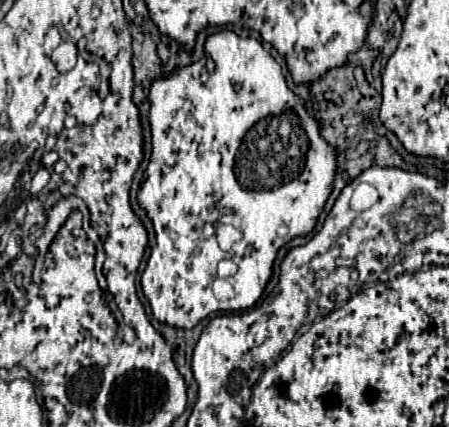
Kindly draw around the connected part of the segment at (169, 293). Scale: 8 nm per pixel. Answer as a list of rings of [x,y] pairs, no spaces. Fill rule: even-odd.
[[[221,30],[213,32],[205,40],[203,48],[205,54],[197,62],[155,78],[149,88],[147,100],[151,104],[149,124],[153,152],[137,192],[137,202],[147,212],[155,228],[155,246],[141,276],[141,288],[153,308],[155,320],[183,330],[195,328],[211,312],[247,310],[261,298],[273,276],[277,252],[293,238],[307,236],[315,228],[317,218],[333,192],[337,156],[341,154],[339,148],[331,146],[323,138],[323,124],[307,112],[305,102],[287,88],[281,66],[261,46],[261,42],[255,38],[239,38],[231,30]],[[253,190],[271,190],[271,194],[247,194]],[[215,224],[233,224],[243,232],[243,240],[233,244],[233,262],[239,266],[239,272],[227,278],[235,288],[235,296],[225,302],[217,300],[211,292],[211,282],[217,276],[217,262],[223,258],[223,252],[215,240]]]

